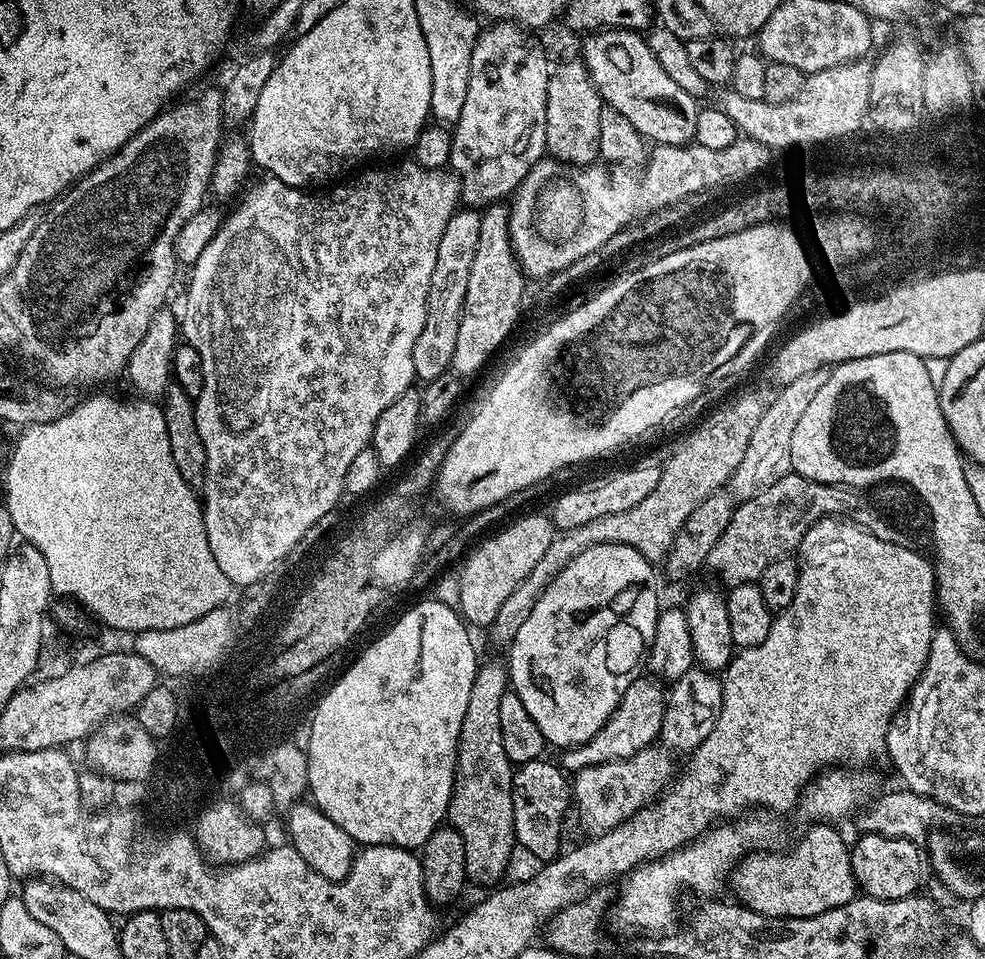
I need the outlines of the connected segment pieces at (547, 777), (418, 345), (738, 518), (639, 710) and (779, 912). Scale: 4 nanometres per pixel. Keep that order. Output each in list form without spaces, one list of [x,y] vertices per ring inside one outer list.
[[[541,758],[519,765],[512,773],[516,842],[530,855],[537,856],[540,862],[554,860],[560,855],[560,831],[564,828],[564,815],[570,812],[572,799],[569,777],[553,761],[552,764],[548,758]]]
[[[458,210],[446,222],[446,231],[438,241],[438,262],[434,262],[434,274],[430,274],[430,290],[426,302],[426,324],[418,342],[414,342],[414,370],[416,380],[427,382],[444,376],[452,367],[454,346],[458,343],[458,322],[462,318],[462,306],[466,302],[466,290],[470,282],[470,265],[478,251],[478,233],[482,231],[481,213],[476,210]]]
[[[791,471],[787,476],[778,478],[774,486],[766,486],[762,494],[741,500],[733,507],[730,526],[722,530],[722,538],[718,538],[718,542],[714,542],[714,550],[710,550],[707,571],[720,576],[721,582],[729,589],[739,584],[755,584],[770,562],[795,553],[806,530],[825,518],[847,518],[882,538],[882,542],[900,544],[906,538],[896,536],[897,532],[878,522],[863,495],[838,484],[819,484]]]
[[[647,679],[629,680],[626,694],[622,694],[622,702],[618,702],[614,714],[610,714],[610,718],[604,723],[602,730],[598,730],[598,734],[594,734],[594,738],[590,738],[590,742],[580,744],[576,748],[569,748],[561,755],[564,757],[558,760],[558,764],[565,773],[575,774],[588,766],[625,760],[638,754],[644,748],[653,747],[659,741],[666,692],[665,689],[660,689],[663,687],[655,679]]]
[[[816,822],[800,841],[796,848],[789,852],[772,852],[773,850],[757,850],[743,856],[732,869],[730,888],[736,891],[735,899],[744,907],[754,910],[763,916],[778,918],[810,918],[826,914],[826,910],[834,910],[838,906],[846,906],[858,895],[858,885],[852,869],[852,854],[849,841],[840,837],[839,827],[826,822]]]

